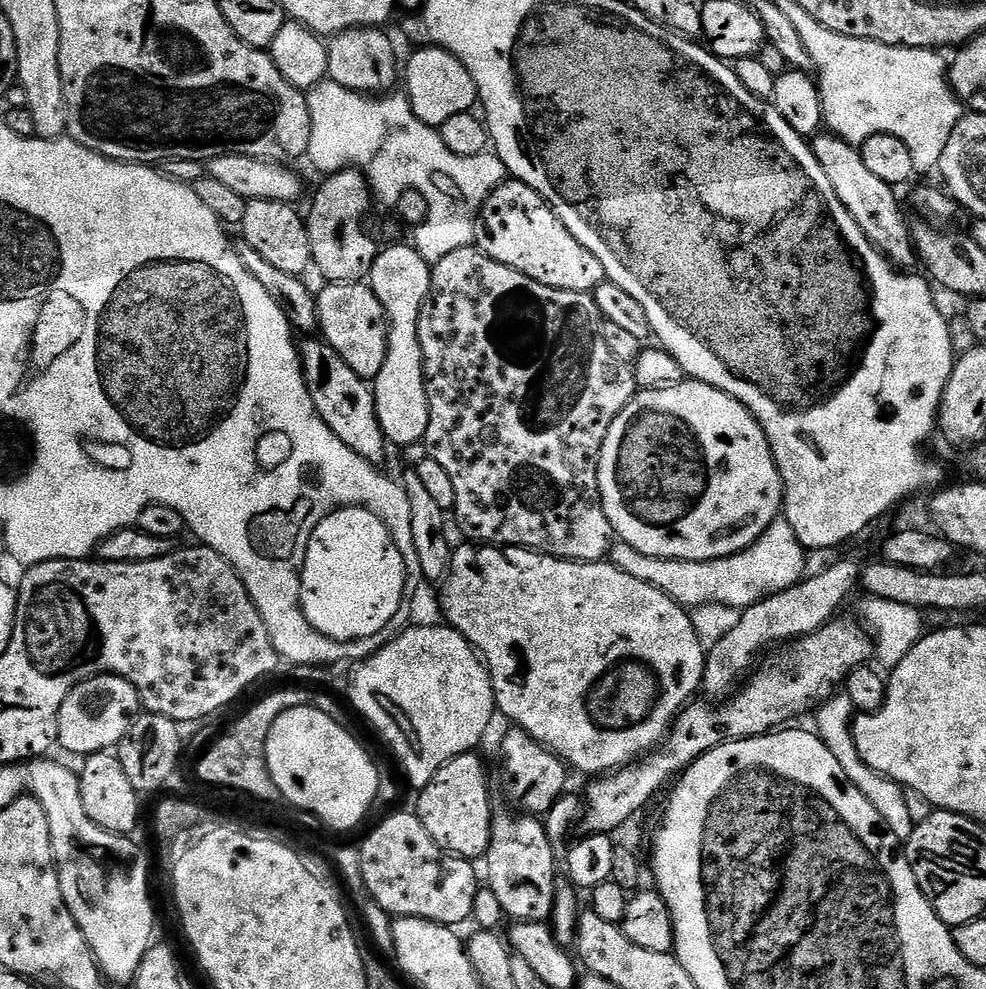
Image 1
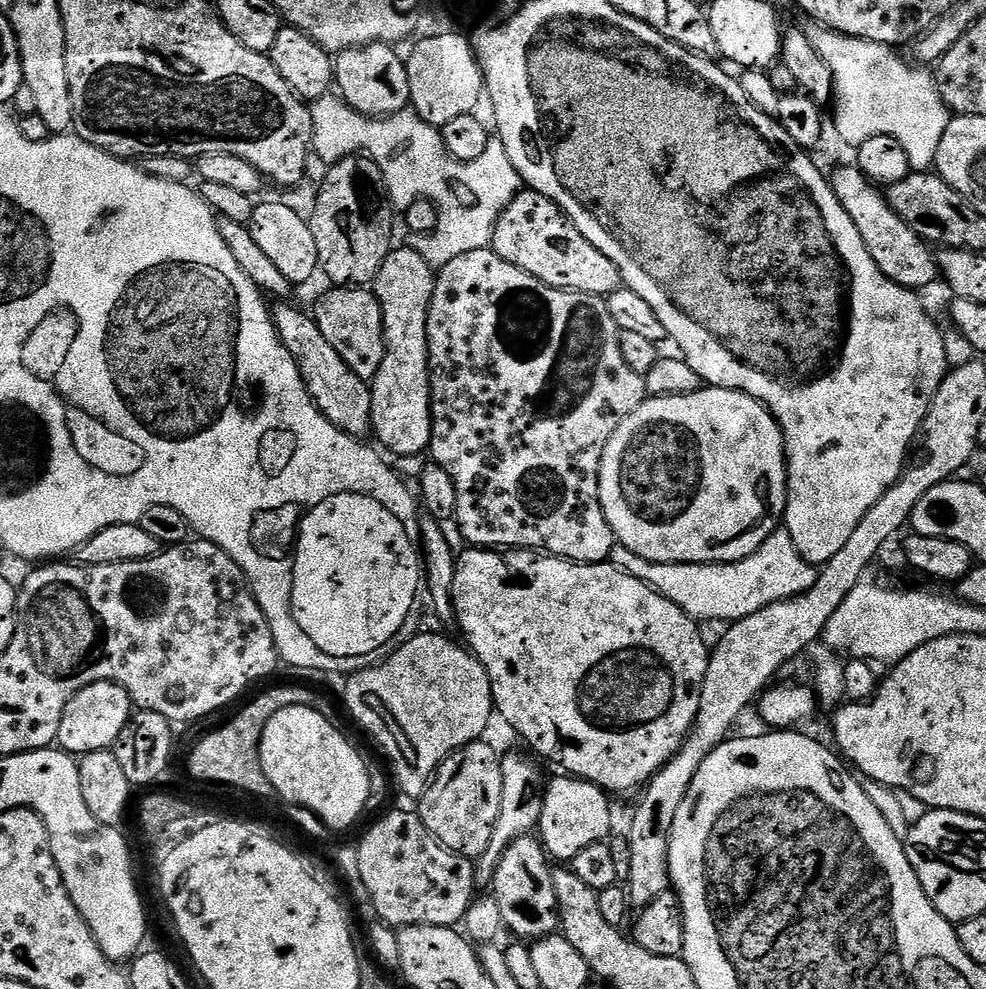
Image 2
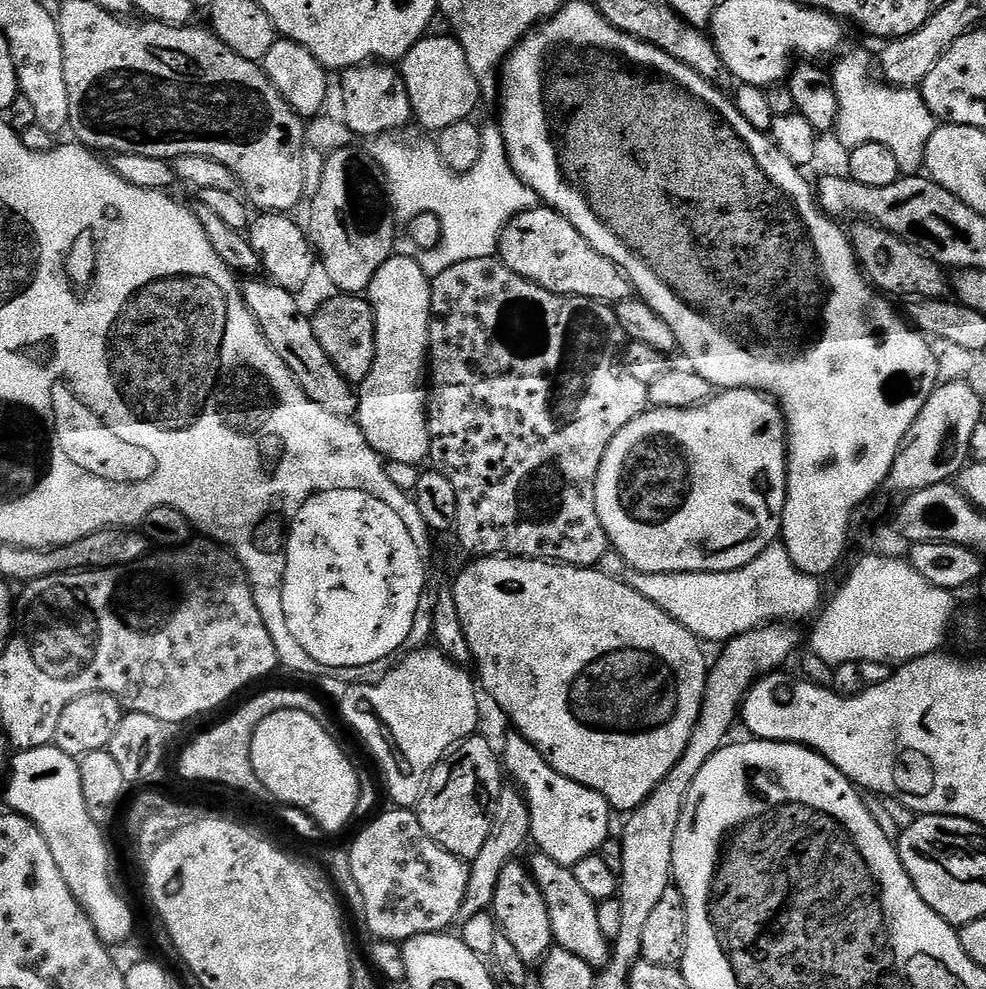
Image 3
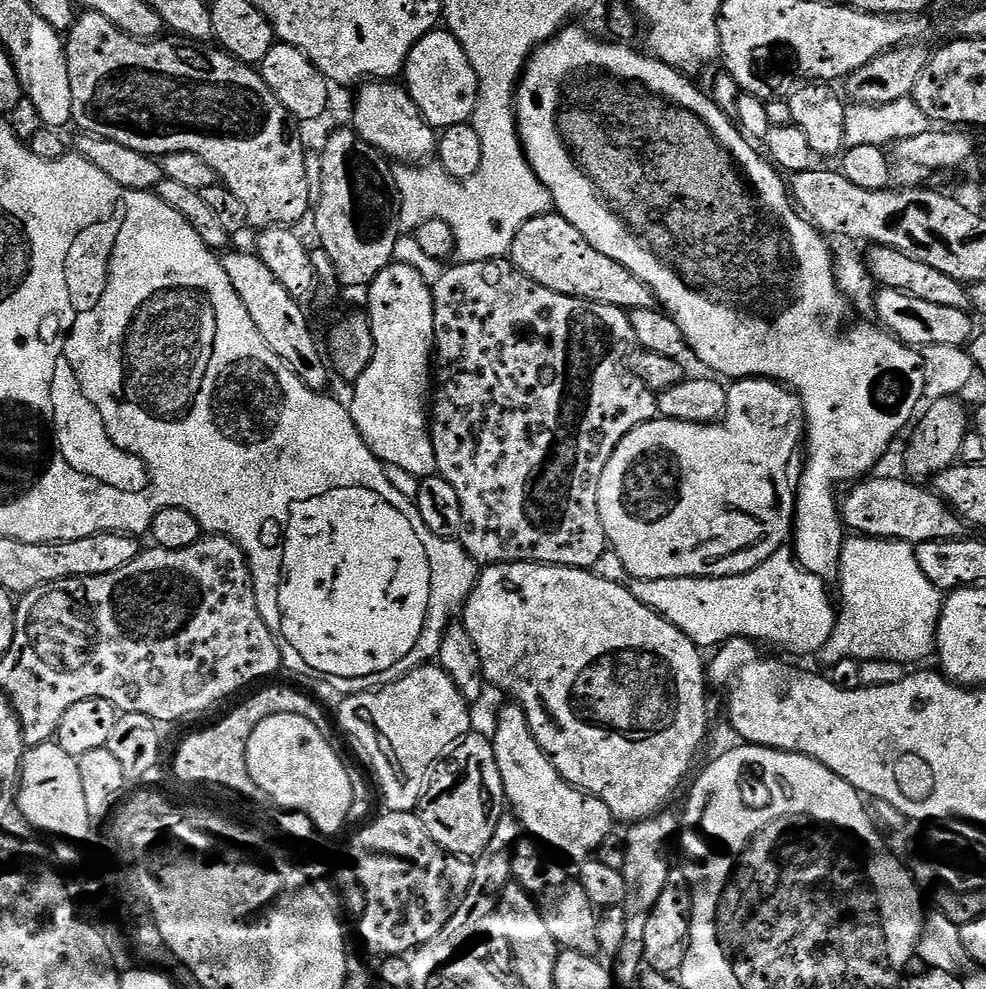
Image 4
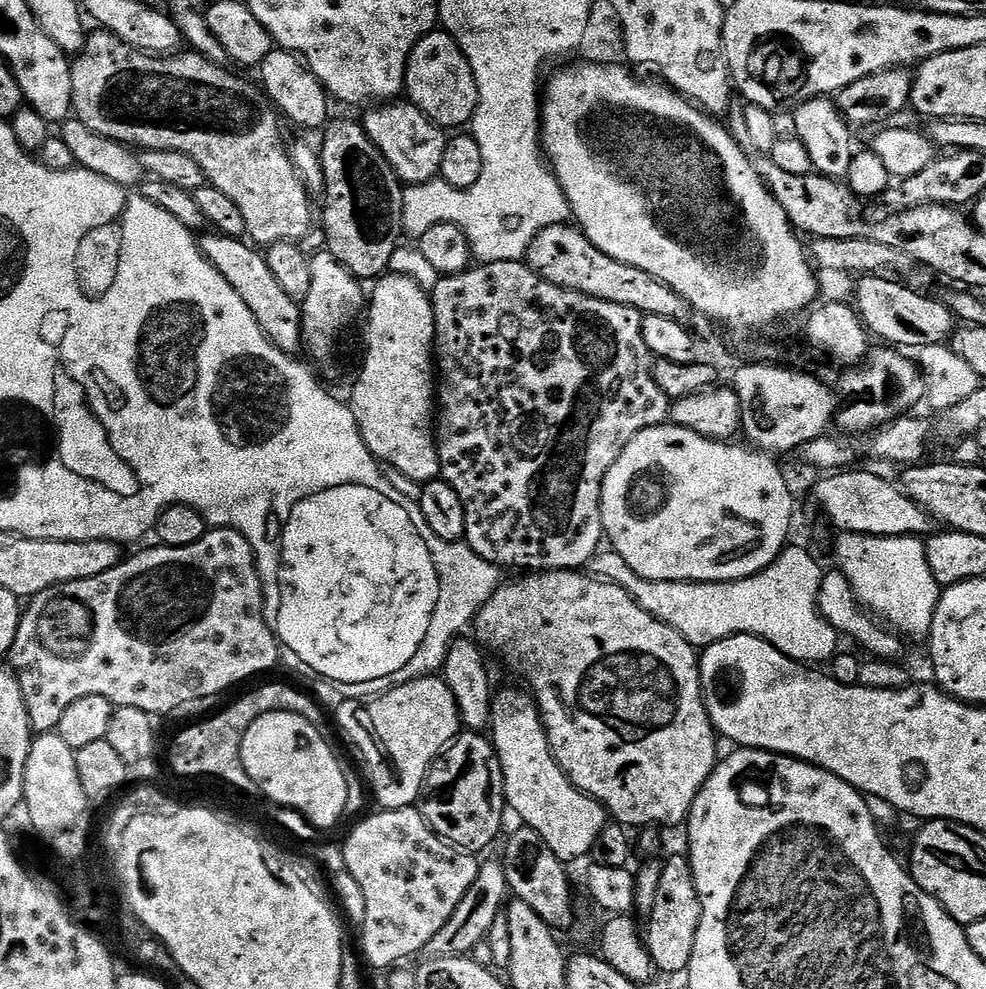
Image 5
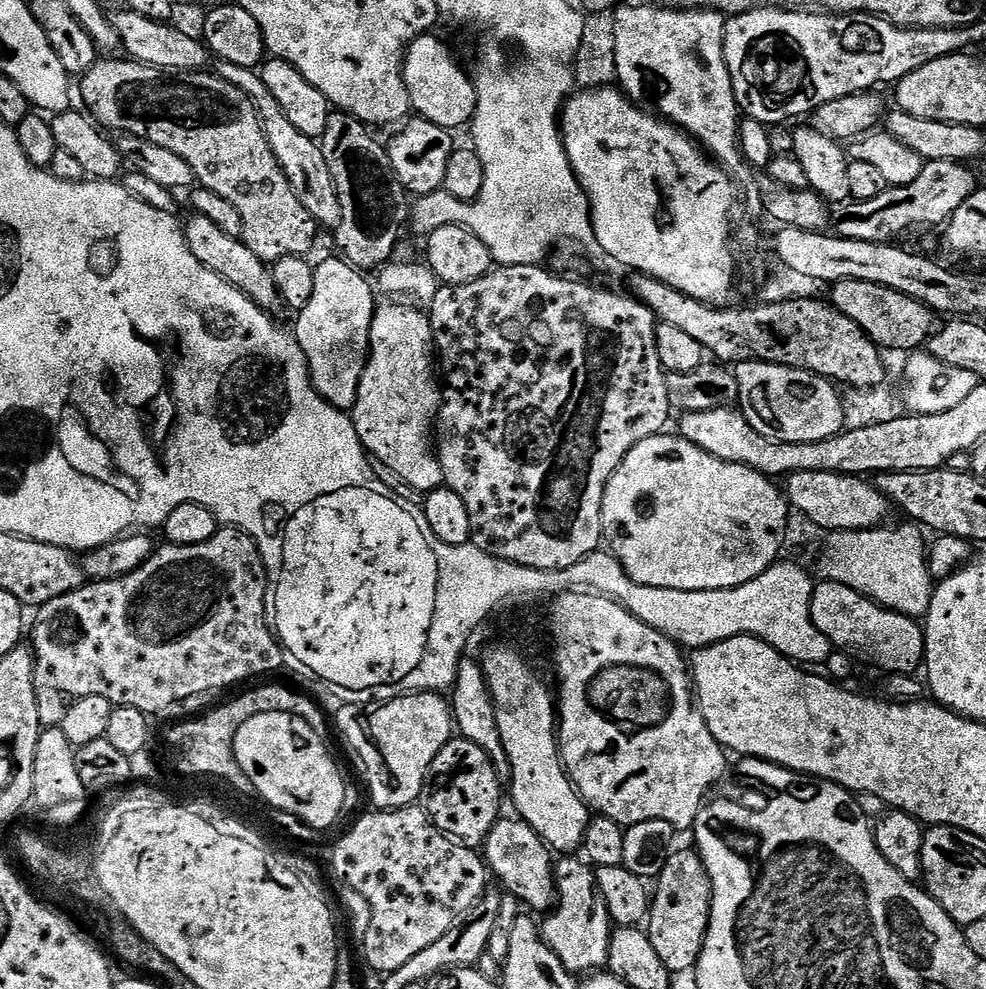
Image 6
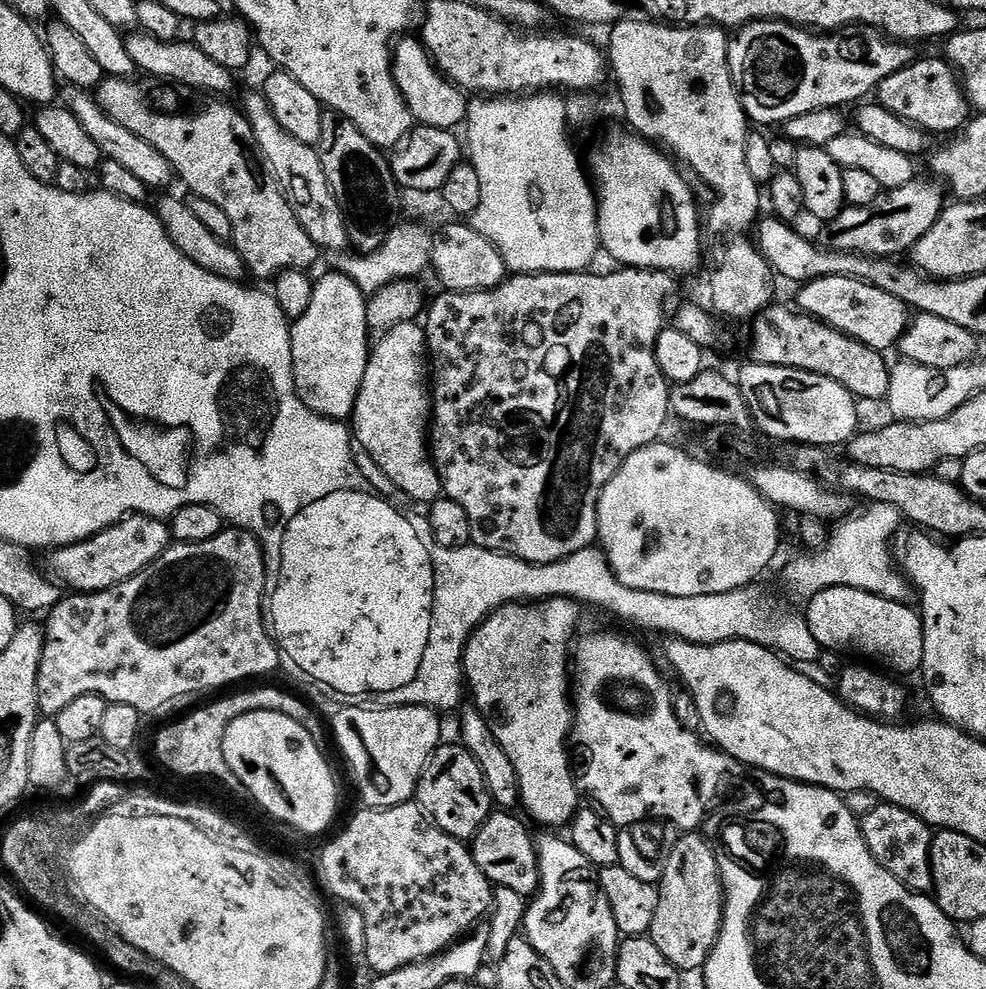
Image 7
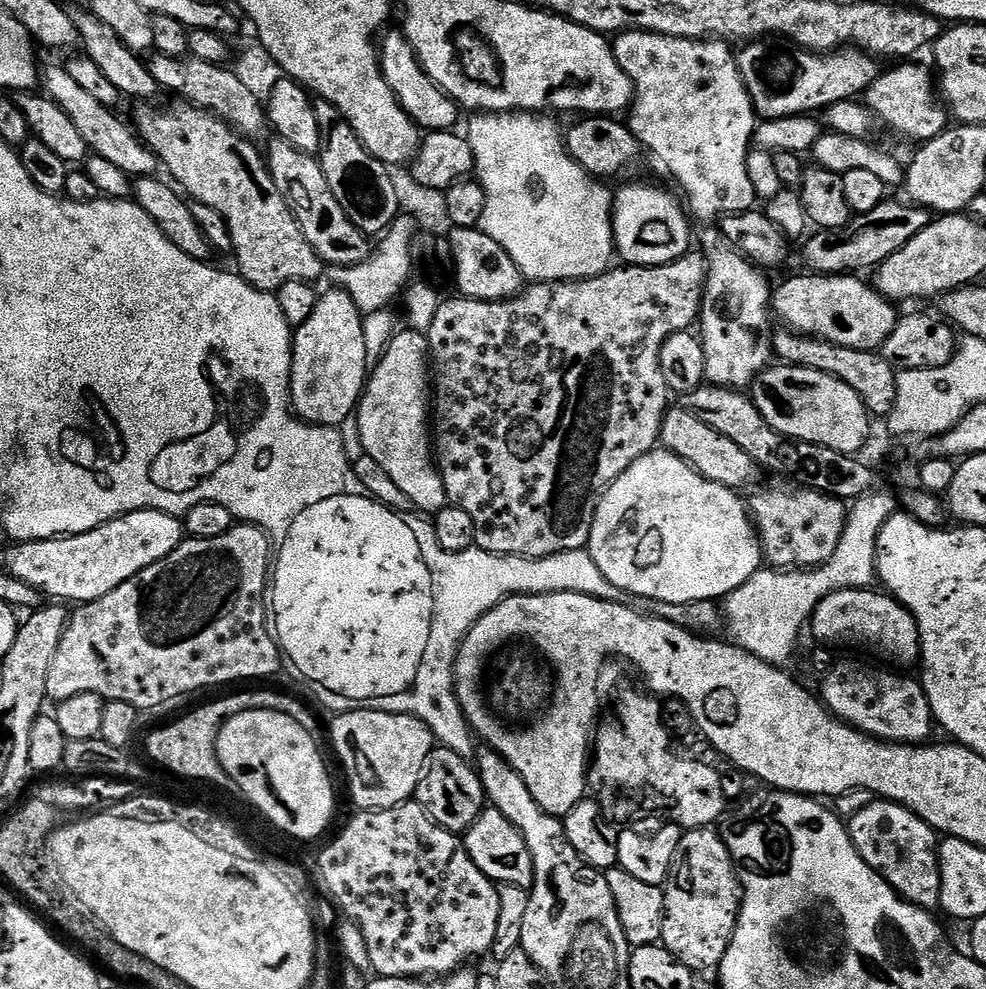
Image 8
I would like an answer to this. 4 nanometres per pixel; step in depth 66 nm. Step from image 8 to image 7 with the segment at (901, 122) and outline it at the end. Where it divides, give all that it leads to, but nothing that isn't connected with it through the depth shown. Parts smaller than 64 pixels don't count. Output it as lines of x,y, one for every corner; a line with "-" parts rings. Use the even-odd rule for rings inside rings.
916,58
911,64
898,70
898,74
890,74
890,78
886,78
879,86
878,102
886,110
933,134
959,133
970,119
970,100
962,87
961,77
957,69
944,58
940,60

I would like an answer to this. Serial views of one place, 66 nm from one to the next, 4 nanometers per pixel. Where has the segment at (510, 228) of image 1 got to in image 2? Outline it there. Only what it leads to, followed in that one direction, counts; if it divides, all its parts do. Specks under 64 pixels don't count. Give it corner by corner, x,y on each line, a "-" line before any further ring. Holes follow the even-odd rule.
522,190
508,203
506,210
502,210
502,214
494,226
490,247
506,262
518,266
526,274
538,278
551,288
561,288
567,292
581,292
606,298
622,287
620,272
614,266
614,262
610,262
610,258
606,258
606,254
602,254
590,242
586,242
584,235
560,211
560,207
552,200
545,198
541,192

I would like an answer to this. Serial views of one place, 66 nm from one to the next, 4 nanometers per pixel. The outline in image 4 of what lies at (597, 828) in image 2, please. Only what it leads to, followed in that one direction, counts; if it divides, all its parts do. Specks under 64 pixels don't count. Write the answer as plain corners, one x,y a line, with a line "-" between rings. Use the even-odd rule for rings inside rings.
508,702
497,714
496,733
491,733
490,739
494,758
498,762
498,774
502,774
505,801
511,807
512,804
516,807
514,815
520,821
523,831
561,857
573,856
576,862
589,859
598,847
598,801
595,796
573,788
561,778
548,755
538,746
534,734
528,728
526,714
519,704

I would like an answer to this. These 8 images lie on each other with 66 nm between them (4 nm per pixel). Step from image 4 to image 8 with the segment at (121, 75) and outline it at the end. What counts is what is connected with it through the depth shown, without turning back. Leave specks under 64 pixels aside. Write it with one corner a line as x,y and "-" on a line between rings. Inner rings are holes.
179,98
171,101
165,108
152,108
151,103
140,102
135,105
135,131
141,140
151,148
161,165
168,167
171,179
182,189
183,195
202,202
216,210
226,222
232,239
231,255
236,256
235,267
239,275
252,288
263,292
276,293
286,282
306,282
312,284
323,277
326,265
302,234
292,211
286,206
282,194
278,194
278,186
274,186
274,178
268,172
265,157
255,148
251,139
235,132
225,120
220,120
212,112
199,108
196,104
187,103

